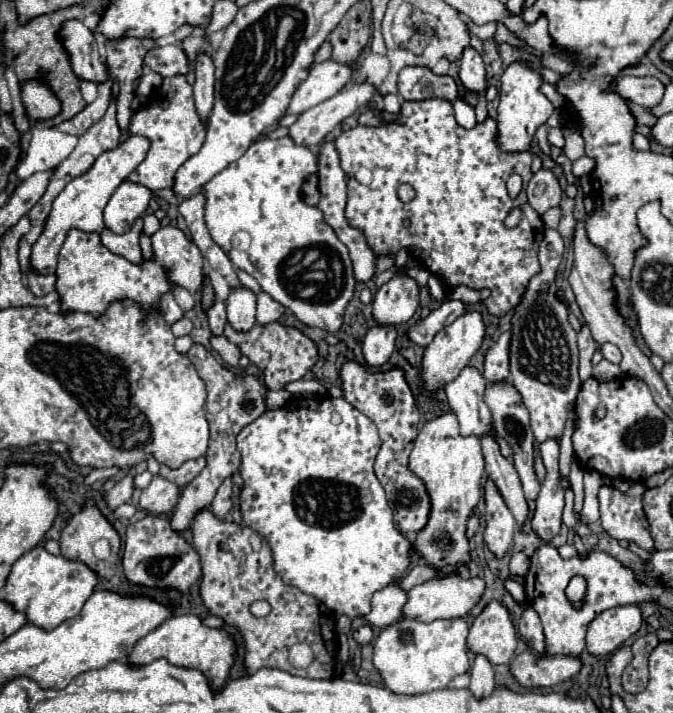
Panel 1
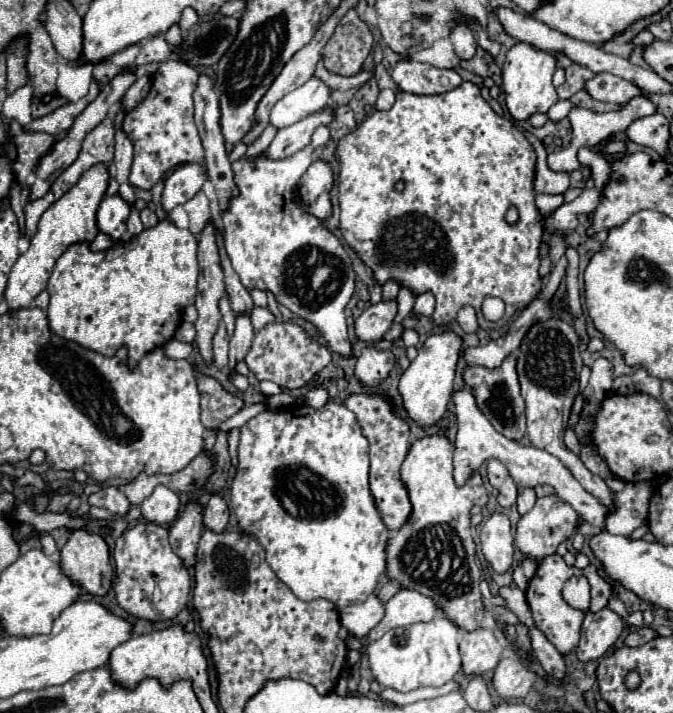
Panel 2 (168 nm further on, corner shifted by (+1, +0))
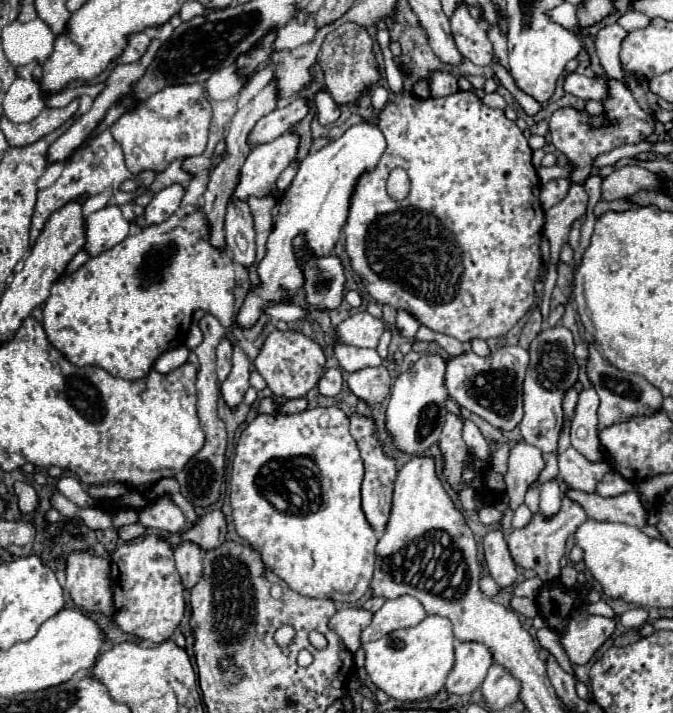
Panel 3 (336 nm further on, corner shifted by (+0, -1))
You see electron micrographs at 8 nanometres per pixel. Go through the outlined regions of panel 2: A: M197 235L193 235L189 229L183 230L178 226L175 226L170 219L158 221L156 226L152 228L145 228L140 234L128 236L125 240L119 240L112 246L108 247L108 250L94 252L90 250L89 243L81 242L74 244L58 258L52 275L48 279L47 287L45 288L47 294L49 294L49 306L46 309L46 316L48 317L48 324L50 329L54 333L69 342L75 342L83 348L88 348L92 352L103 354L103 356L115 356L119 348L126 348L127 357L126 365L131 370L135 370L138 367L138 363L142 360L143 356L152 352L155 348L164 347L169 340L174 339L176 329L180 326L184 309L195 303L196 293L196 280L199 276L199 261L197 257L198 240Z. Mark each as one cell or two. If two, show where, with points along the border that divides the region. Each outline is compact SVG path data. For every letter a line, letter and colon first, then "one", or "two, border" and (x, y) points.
A: one

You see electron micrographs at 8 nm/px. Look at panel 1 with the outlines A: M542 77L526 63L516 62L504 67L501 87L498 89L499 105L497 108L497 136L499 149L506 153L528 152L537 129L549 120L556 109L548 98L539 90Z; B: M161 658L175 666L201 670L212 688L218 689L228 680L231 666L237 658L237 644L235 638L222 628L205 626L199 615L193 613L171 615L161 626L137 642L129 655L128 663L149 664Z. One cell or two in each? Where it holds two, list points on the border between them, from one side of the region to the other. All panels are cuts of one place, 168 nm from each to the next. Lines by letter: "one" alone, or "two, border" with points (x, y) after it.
A: one
B: one

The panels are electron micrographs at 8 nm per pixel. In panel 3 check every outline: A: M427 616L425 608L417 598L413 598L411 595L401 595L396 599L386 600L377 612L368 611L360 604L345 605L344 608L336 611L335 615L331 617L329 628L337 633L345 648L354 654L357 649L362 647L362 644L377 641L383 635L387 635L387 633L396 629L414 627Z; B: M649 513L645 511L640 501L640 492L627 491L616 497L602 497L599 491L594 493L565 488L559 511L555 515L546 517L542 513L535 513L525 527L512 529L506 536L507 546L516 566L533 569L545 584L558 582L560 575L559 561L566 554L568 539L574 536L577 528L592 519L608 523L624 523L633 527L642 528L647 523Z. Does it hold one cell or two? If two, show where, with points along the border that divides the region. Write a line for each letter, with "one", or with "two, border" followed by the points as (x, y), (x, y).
A: two, border (374, 612), (372, 619), (360, 633), (361, 644)
B: two, border (564, 496), (566, 495), (576, 502), (588, 518)

